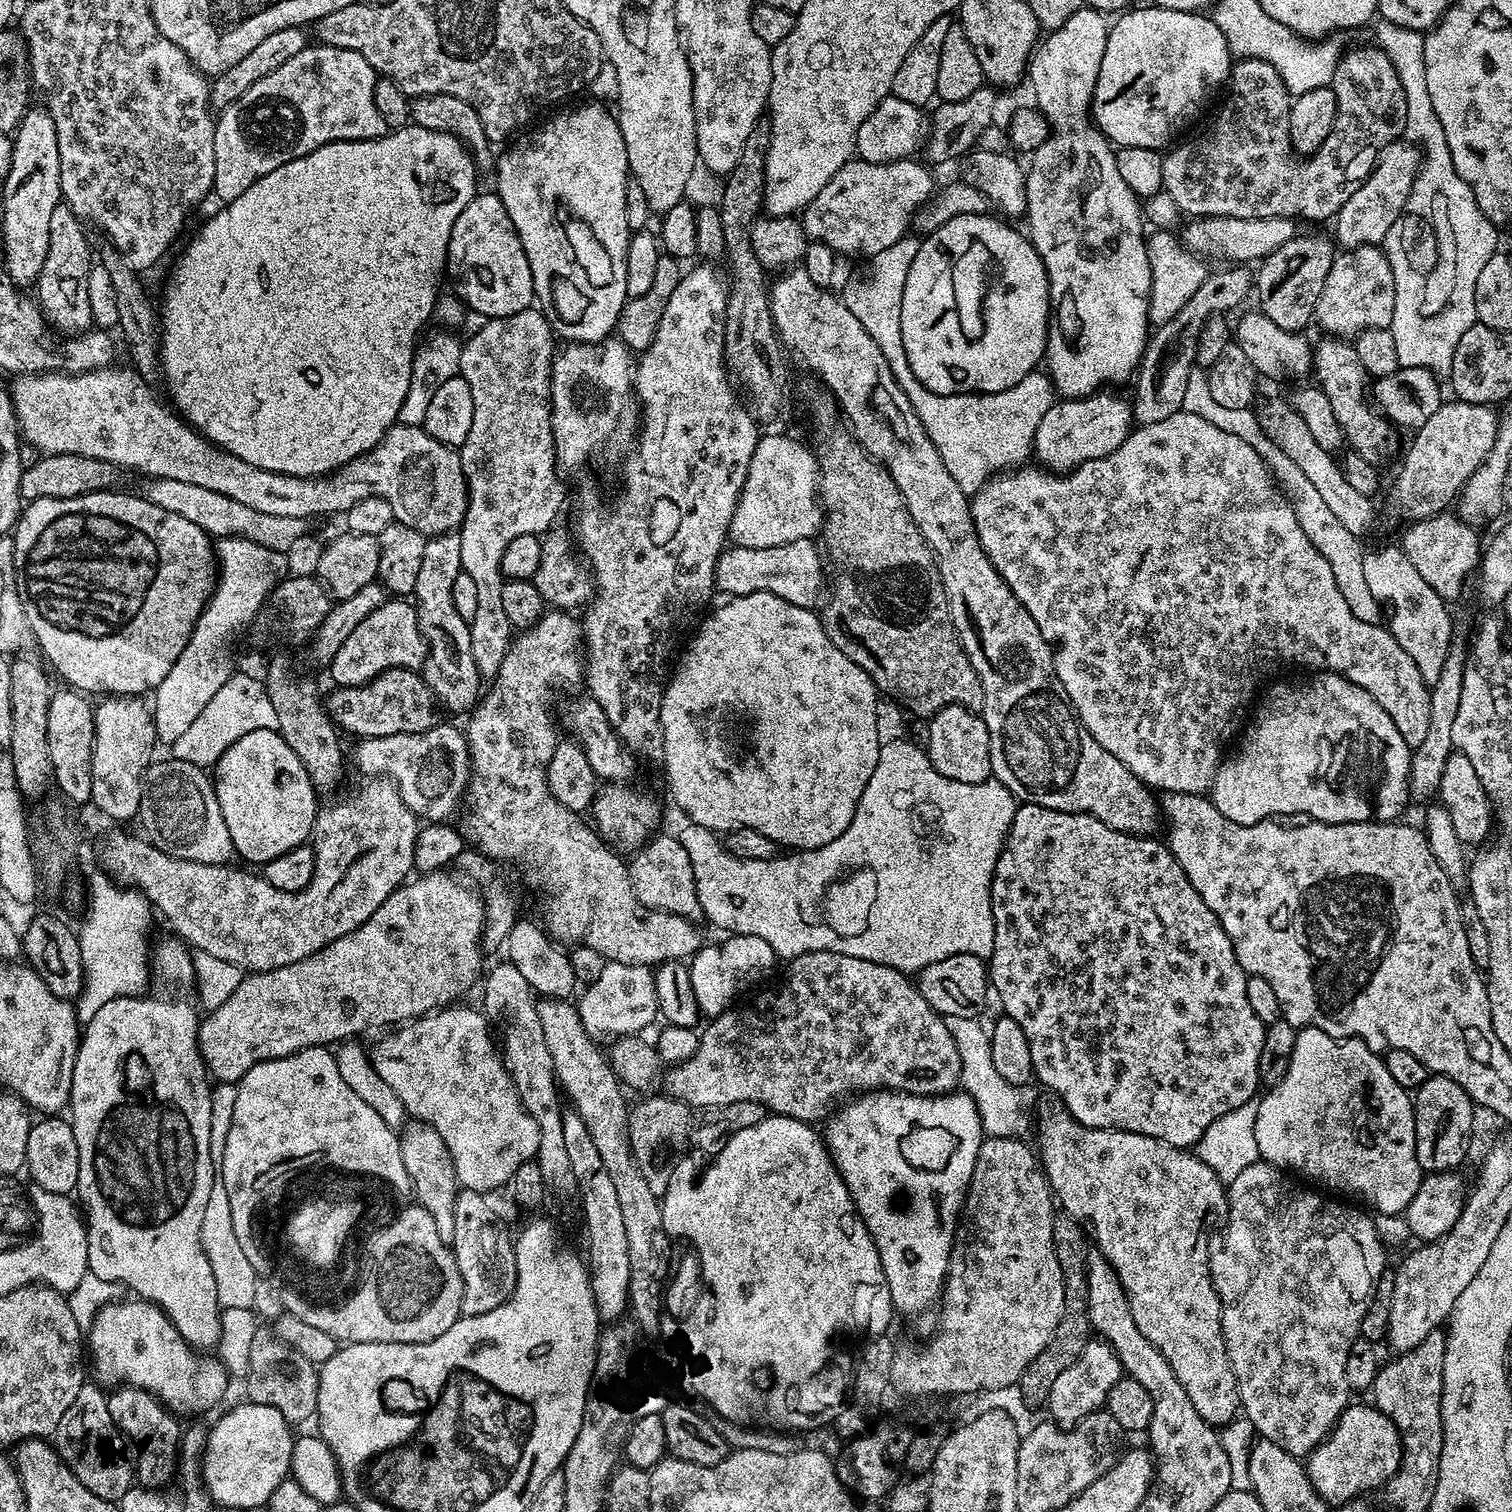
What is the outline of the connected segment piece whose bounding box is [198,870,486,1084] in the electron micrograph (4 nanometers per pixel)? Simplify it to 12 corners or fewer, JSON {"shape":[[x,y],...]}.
{"shape":[[451,871],[244,981],[200,1021],[209,1077],[455,1005],[486,900]]}

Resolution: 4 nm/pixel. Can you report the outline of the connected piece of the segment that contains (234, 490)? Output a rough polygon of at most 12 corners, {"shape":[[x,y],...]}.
{"shape":[[131,366],[17,375],[40,454],[101,459],[307,521],[377,496],[452,534],[459,451],[395,423],[335,474],[217,448]]}

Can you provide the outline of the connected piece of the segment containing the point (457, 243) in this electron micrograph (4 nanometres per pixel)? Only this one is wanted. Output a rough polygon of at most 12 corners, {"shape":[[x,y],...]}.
{"shape":[[481,191],[450,230],[447,275],[481,318],[533,307],[506,206]]}

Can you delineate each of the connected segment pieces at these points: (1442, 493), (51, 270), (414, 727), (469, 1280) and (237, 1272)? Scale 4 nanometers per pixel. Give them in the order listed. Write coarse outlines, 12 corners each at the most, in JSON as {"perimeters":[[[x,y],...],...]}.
{"perimeters":[[[1441,403],[1403,453],[1405,521],[1453,507],[1494,446],[1491,404]],[[62,202],[34,285],[60,334],[93,327],[85,225]],[[391,668],[336,686],[328,717],[356,738],[414,734],[437,723],[419,671]],[[465,1188],[450,1245],[466,1316],[516,1285],[514,1236],[485,1193]],[[217,1179],[202,1246],[221,1309],[255,1309],[261,1281],[242,1254]]]}

